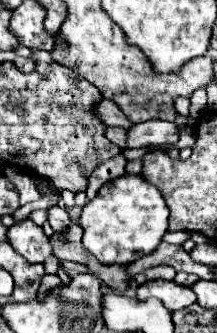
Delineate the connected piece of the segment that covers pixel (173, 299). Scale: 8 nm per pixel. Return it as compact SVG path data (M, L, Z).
M150 280L150 282L144 282L142 286L138 286L138 290L136 290L138 300L148 300L150 296L162 300L166 304L166 308L170 308L172 312L196 302L192 288L186 288L176 282L168 282L168 280Z

